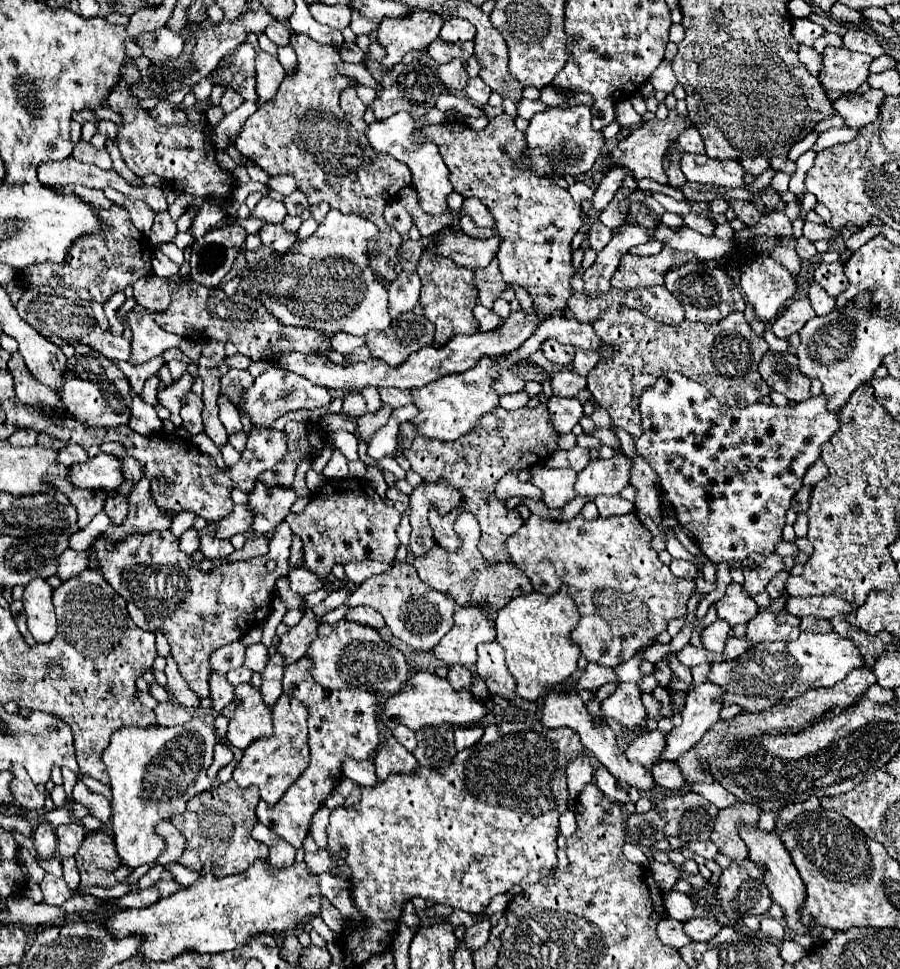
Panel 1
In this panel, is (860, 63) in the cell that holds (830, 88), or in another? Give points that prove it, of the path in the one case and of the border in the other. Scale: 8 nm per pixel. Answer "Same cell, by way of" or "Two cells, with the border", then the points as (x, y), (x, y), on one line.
Same cell, by way of (844, 73)

